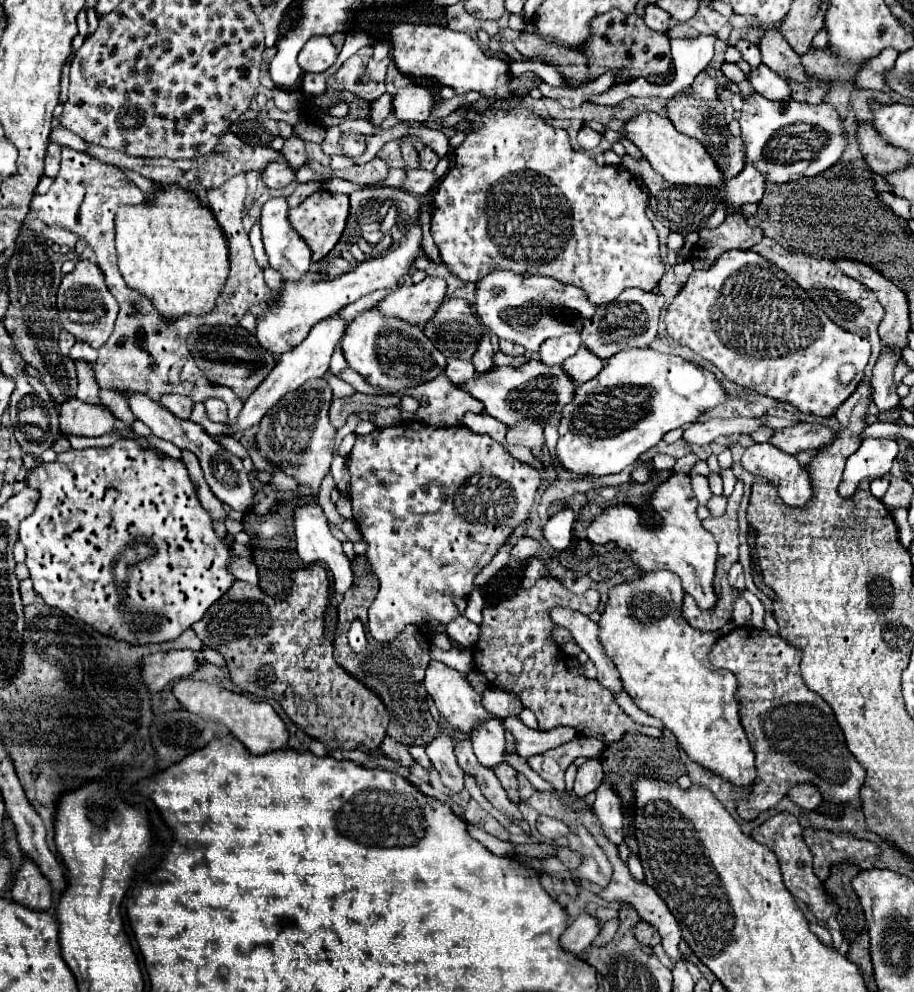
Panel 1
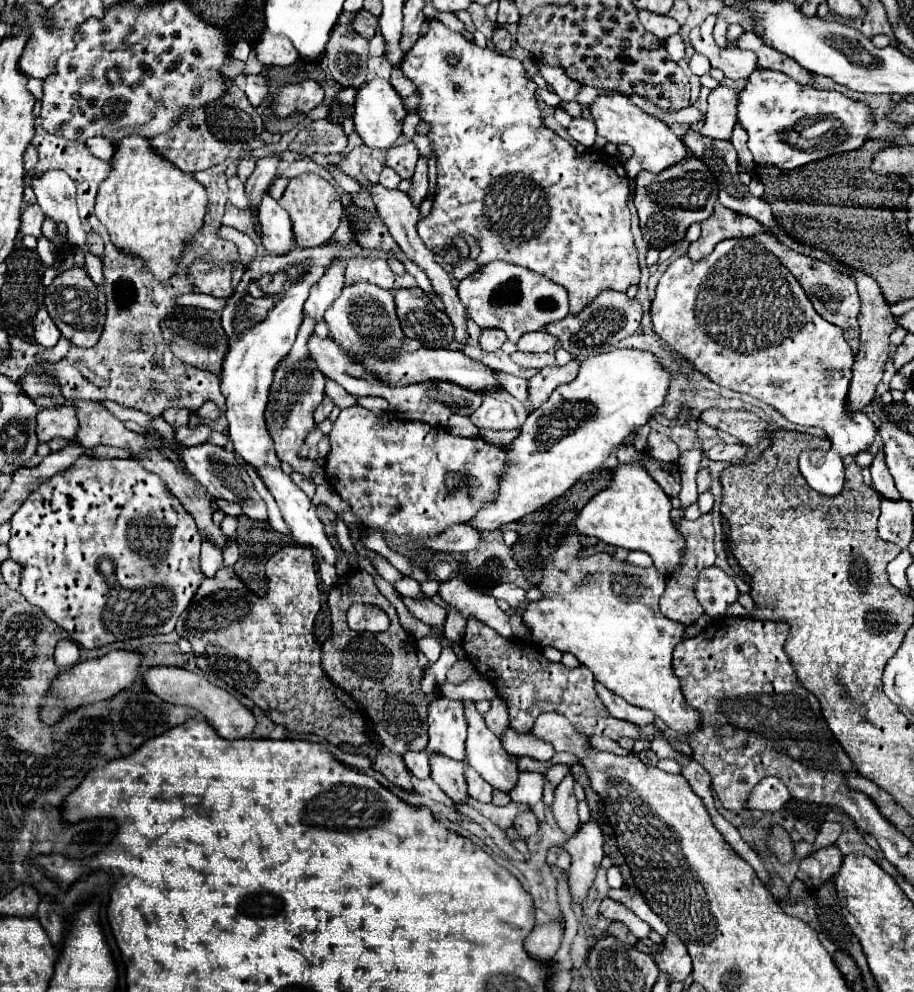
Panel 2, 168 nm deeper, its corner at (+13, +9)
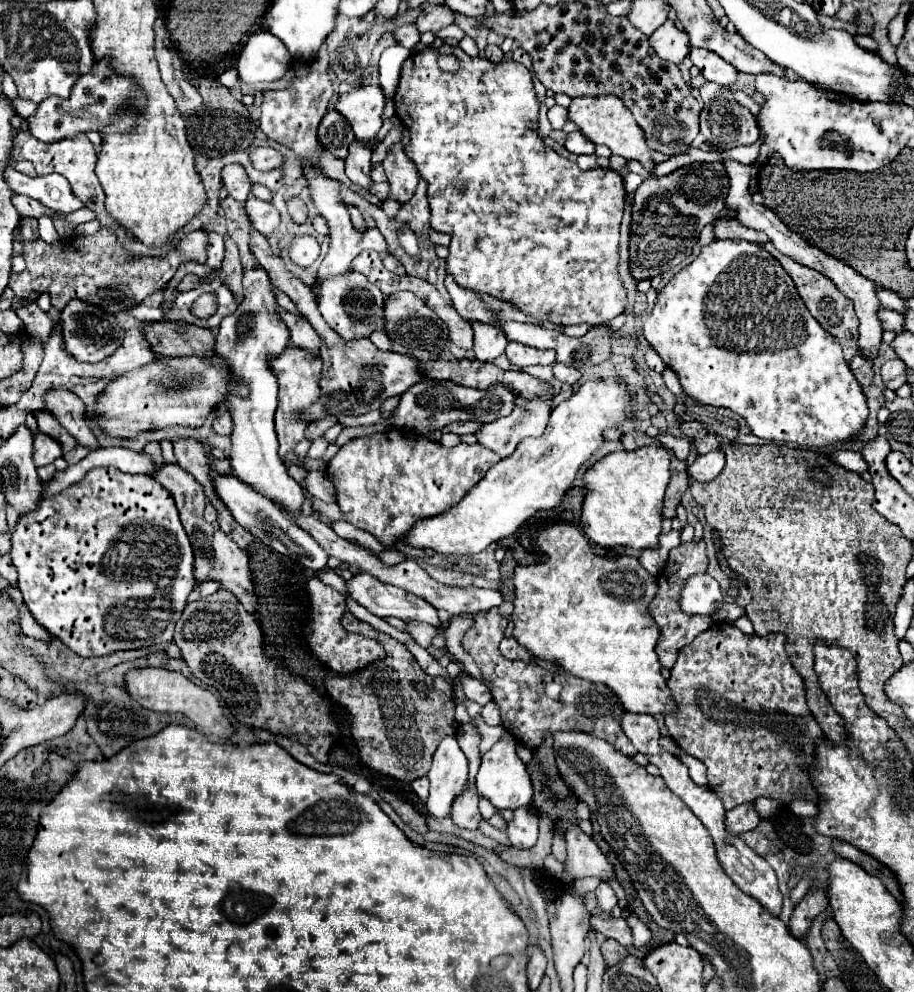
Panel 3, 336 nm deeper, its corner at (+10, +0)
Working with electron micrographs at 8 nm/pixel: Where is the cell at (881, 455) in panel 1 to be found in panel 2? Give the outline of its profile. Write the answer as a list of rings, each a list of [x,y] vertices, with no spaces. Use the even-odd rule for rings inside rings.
[[[748,237],[720,241],[712,255],[700,263],[690,261],[688,255],[674,259],[656,287],[656,297],[652,301],[652,325],[662,341],[666,341],[678,355],[688,359],[694,369],[704,373],[714,383],[732,391],[748,393],[776,407],[788,421],[796,425],[822,427],[832,441],[832,449],[802,453],[800,473],[818,493],[834,497],[842,491],[844,457],[868,451],[878,429],[866,417],[866,413],[854,413],[850,417],[844,415],[844,401],[854,363],[850,345],[846,343],[842,329],[830,325],[814,311],[794,275],[770,251]],[[826,371],[834,373],[832,383],[824,381]]]

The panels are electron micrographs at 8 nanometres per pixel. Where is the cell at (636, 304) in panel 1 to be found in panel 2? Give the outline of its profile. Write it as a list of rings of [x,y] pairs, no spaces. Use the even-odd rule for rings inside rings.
[[[602,291],[600,297],[596,297],[590,305],[586,305],[578,315],[568,313],[564,319],[550,323],[546,331],[554,333],[560,339],[562,347],[572,357],[586,359],[598,353],[598,347],[616,345],[618,341],[634,335],[640,327],[640,319],[642,319],[642,305],[638,299],[632,299],[626,293],[618,293],[618,291]]]

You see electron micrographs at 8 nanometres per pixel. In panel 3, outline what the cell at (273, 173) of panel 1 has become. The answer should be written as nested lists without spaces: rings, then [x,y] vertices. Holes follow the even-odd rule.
[[[233,164],[225,166],[221,170],[221,182],[227,188],[229,196],[235,198],[237,202],[245,202],[245,198],[249,196],[251,182],[249,182],[245,170],[241,170],[241,166],[233,166]]]

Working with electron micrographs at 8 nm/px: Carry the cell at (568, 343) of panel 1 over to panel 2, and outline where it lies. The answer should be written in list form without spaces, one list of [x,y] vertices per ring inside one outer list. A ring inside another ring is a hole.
[[[534,331],[534,333],[526,333],[520,337],[518,341],[518,351],[524,353],[544,353],[544,351],[556,351],[556,347],[560,347],[558,337],[546,333],[546,331]]]

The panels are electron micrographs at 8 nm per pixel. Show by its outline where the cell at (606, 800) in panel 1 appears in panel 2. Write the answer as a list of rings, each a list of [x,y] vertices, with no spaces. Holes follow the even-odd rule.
[[[594,817],[582,823],[578,831],[560,845],[572,855],[572,867],[568,871],[568,885],[576,901],[584,901],[594,881],[596,869],[600,867],[600,861],[604,857],[602,845],[604,845],[604,835]]]

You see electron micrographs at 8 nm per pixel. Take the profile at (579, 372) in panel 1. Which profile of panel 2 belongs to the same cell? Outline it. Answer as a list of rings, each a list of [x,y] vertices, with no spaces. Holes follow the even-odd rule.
[[[572,359],[570,363],[566,363],[562,367],[560,365],[552,365],[552,367],[540,369],[528,381],[528,397],[530,397],[532,405],[534,407],[542,405],[558,385],[572,381],[578,375],[578,369],[580,369],[580,361],[576,361],[576,359]]]

